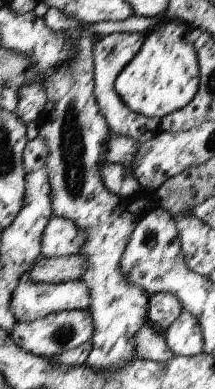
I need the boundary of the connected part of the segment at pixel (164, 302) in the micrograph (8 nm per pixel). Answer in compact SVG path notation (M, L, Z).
M155 293L155 295L151 295L151 297L148 297L146 307L146 322L149 322L157 333L163 333L179 317L182 310L179 301L171 293Z

